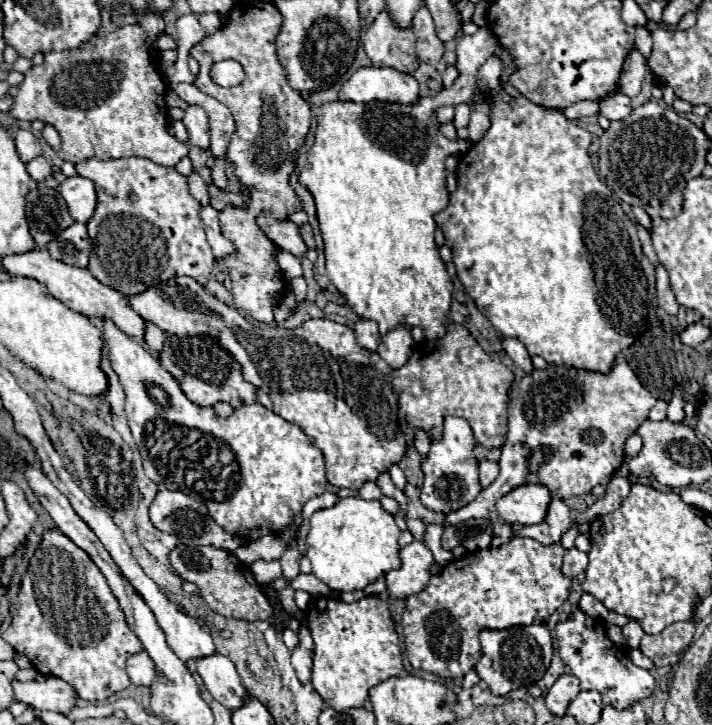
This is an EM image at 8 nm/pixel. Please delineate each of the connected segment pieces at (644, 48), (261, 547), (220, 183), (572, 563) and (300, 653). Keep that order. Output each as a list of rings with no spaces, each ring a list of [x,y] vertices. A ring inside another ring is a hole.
[[[636,28],[636,48],[640,50],[640,54],[644,56],[644,58],[648,58],[650,56],[650,52],[652,52],[652,36],[650,36],[650,32],[646,30],[646,28]]]
[[[264,536],[260,540],[254,540],[250,544],[246,544],[244,548],[236,548],[232,554],[246,566],[250,566],[254,560],[278,560],[282,554],[284,554],[286,546],[284,542],[278,538],[278,536]]]
[[[220,156],[216,158],[216,164],[212,168],[212,178],[214,178],[214,184],[218,188],[224,188],[226,186],[226,174],[224,174],[224,166],[226,166],[226,160]]]
[[[570,548],[570,550],[564,554],[564,564],[562,564],[564,576],[574,578],[574,576],[578,576],[582,570],[586,570],[586,566],[588,566],[588,554],[586,554],[586,552],[580,552],[578,548]]]
[[[302,624],[300,626],[300,642],[298,646],[292,650],[292,666],[298,674],[298,680],[302,684],[308,684],[312,680],[312,650],[314,650],[314,642],[310,636],[310,630]]]

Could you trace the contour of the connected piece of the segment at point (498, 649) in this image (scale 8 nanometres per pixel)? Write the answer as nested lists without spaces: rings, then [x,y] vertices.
[[[542,624],[512,626],[506,630],[482,630],[480,632],[482,658],[476,664],[478,676],[488,684],[490,692],[496,696],[506,696],[520,686],[536,684],[552,658],[552,638]]]

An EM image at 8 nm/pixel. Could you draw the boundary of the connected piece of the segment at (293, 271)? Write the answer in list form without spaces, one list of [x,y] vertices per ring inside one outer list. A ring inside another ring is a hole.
[[[276,250],[276,260],[280,264],[280,270],[282,274],[292,280],[294,276],[302,276],[302,266],[300,266],[300,260],[294,258],[290,252],[286,250]]]

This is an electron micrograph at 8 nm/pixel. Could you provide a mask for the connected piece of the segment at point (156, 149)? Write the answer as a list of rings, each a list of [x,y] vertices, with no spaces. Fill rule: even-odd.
[[[130,24],[104,36],[96,34],[74,50],[48,52],[40,66],[32,66],[24,74],[24,82],[18,86],[18,94],[14,96],[8,114],[16,120],[42,120],[44,124],[54,126],[62,140],[56,156],[72,164],[88,158],[114,160],[140,156],[160,166],[176,166],[188,154],[188,144],[168,132],[168,120],[162,108],[166,90],[166,82],[154,60],[154,40],[150,40],[138,24]]]

